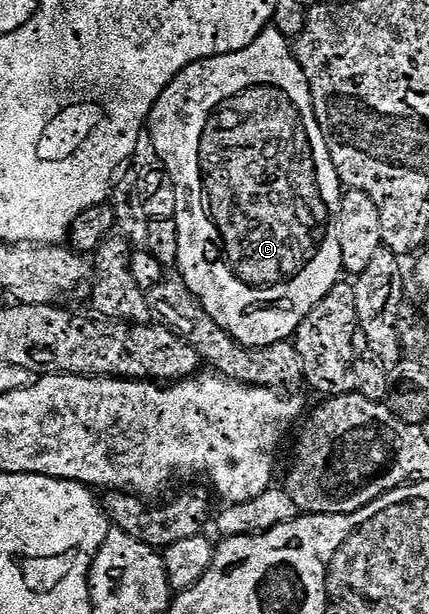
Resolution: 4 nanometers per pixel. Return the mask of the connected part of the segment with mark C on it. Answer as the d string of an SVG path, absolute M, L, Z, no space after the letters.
M269 26L255 42L234 54L215 56L186 66L164 87L146 121L147 135L152 135L152 148L157 158L164 163L163 171L172 181L172 191L176 193L175 267L180 268L179 279L221 331L227 333L237 345L246 348L261 348L283 340L291 341L306 314L310 314L310 310L322 302L325 294L342 280L342 254L335 239L330 238L330 208L328 212L324 196L320 193L320 184L316 181L316 160L312 157L312 144L308 141L308 128L292 101L291 92L299 88L301 91L300 63L296 61L290 47L289 37Z

